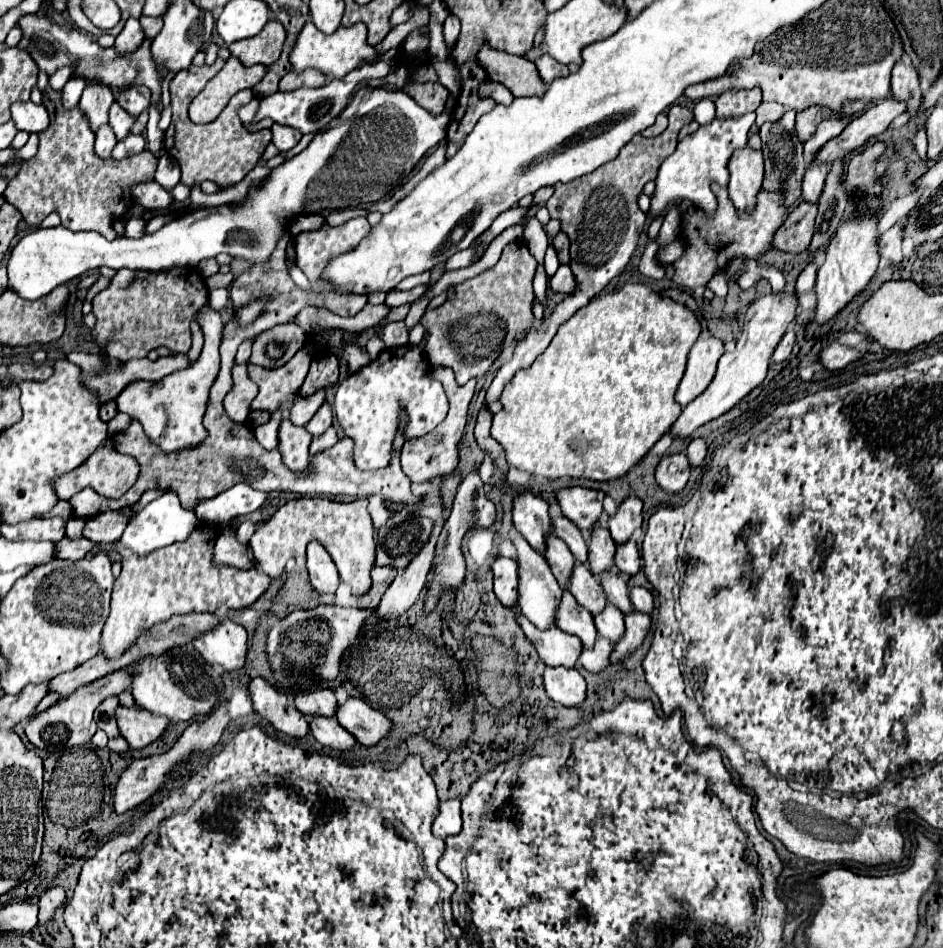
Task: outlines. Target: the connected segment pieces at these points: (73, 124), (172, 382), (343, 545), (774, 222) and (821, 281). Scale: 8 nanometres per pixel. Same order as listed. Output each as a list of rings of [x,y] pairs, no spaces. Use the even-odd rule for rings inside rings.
[[[46,87],[42,93],[42,105],[50,113],[50,125],[46,131],[38,133],[38,153],[26,161],[4,191],[8,199],[24,217],[30,227],[40,227],[40,223],[56,211],[66,229],[90,229],[106,237],[116,239],[112,221],[118,219],[130,205],[130,187],[142,181],[152,181],[156,171],[156,157],[144,149],[138,155],[130,155],[122,161],[100,159],[94,153],[94,131],[80,107],[64,109],[62,91]]]
[[[210,303],[198,309],[196,321],[204,333],[204,347],[202,347],[200,359],[192,367],[164,377],[160,385],[154,381],[136,381],[128,385],[120,393],[120,401],[116,401],[118,411],[140,421],[144,425],[146,435],[152,439],[152,443],[156,443],[162,451],[168,451],[168,453],[184,447],[194,447],[202,443],[202,439],[206,437],[202,417],[204,417],[204,407],[208,399],[208,387],[212,387],[212,379],[216,379],[216,371],[220,369],[218,343],[222,337],[224,323],[220,313],[214,311]]]
[[[302,497],[288,501],[272,515],[272,519],[266,525],[256,527],[254,535],[250,537],[250,547],[254,545],[254,559],[258,569],[264,571],[268,577],[280,577],[284,573],[284,565],[290,559],[294,559],[296,555],[304,555],[308,539],[316,539],[330,553],[332,561],[338,567],[340,579],[350,583],[352,595],[364,595],[372,585],[370,571],[374,569],[376,557],[374,527],[366,505],[366,499],[340,503],[324,497]]]
[[[712,183],[712,191],[718,201],[718,207],[712,215],[704,213],[700,207],[694,205],[682,215],[682,221],[680,221],[680,237],[684,239],[684,253],[672,265],[674,267],[672,281],[686,289],[708,285],[708,281],[718,273],[724,273],[726,281],[736,281],[736,277],[740,273],[730,275],[728,265],[734,259],[760,259],[766,251],[770,251],[774,233],[784,225],[784,221],[790,213],[790,209],[784,205],[782,191],[760,189],[754,211],[744,213],[744,215],[736,213],[726,187]]]
[[[862,215],[862,217],[850,217],[836,229],[836,235],[828,243],[826,259],[822,263],[822,273],[818,271],[816,277],[816,293],[818,293],[818,307],[816,307],[816,319],[818,323],[824,323],[840,313],[840,309],[846,307],[846,303],[866,289],[872,275],[878,269],[878,217],[876,215]]]

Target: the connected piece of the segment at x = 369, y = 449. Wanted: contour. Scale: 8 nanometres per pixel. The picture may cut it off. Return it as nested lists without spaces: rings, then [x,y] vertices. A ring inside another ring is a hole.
[[[404,345],[384,349],[374,361],[338,385],[334,413],[344,435],[354,441],[352,461],[358,469],[382,469],[390,463],[392,445],[402,423],[400,411],[406,411],[408,415],[408,425],[404,429],[406,441],[430,433],[444,421],[448,413],[448,399],[442,383],[432,379],[430,373],[432,365],[428,363],[426,351],[420,345]]]

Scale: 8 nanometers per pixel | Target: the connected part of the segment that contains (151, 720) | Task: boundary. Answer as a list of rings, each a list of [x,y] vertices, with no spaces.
[[[118,707],[114,717],[118,723],[120,735],[126,739],[130,749],[142,749],[150,745],[168,727],[168,719],[160,715],[152,715],[150,711],[144,711],[144,709]]]

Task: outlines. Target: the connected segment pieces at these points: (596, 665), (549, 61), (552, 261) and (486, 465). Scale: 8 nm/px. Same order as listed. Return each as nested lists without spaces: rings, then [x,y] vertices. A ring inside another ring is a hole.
[[[598,635],[596,637],[596,643],[592,647],[582,647],[582,653],[578,657],[580,665],[586,669],[586,671],[592,671],[592,673],[598,673],[602,671],[606,665],[608,665],[608,657],[610,657],[610,651],[612,651],[612,643]]]
[[[544,53],[540,59],[536,59],[534,65],[536,65],[536,69],[538,69],[538,73],[540,73],[540,79],[542,79],[544,83],[550,83],[552,79],[564,77],[564,75],[570,73],[566,65],[558,63],[558,61],[552,59],[548,53]]]
[[[548,247],[548,251],[546,251],[546,257],[544,257],[544,267],[546,267],[546,275],[548,277],[552,277],[554,273],[556,273],[556,269],[558,269],[558,259],[556,259],[556,251],[552,249],[552,247]]]
[[[486,455],[484,461],[482,461],[482,465],[480,465],[480,477],[482,477],[482,481],[484,481],[486,485],[490,485],[492,475],[494,475],[494,461],[492,461],[490,455]]]

